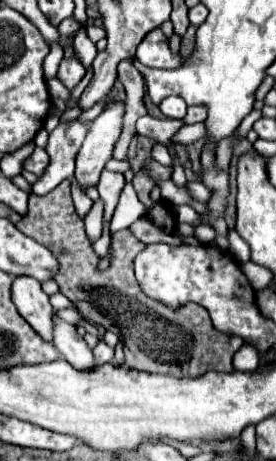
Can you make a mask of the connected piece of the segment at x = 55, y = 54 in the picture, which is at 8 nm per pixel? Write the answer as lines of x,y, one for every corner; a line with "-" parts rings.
52,44
50,52
43,62
45,79
49,80
56,77
59,65
64,57
64,50
59,44

